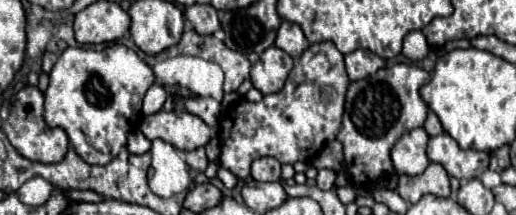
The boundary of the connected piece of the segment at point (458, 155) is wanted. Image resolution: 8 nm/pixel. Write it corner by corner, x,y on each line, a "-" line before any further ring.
448,133
430,137
428,157
430,161
444,165
448,175
456,179
480,177
488,169
488,161
490,161
490,155
486,151
460,149
460,145

